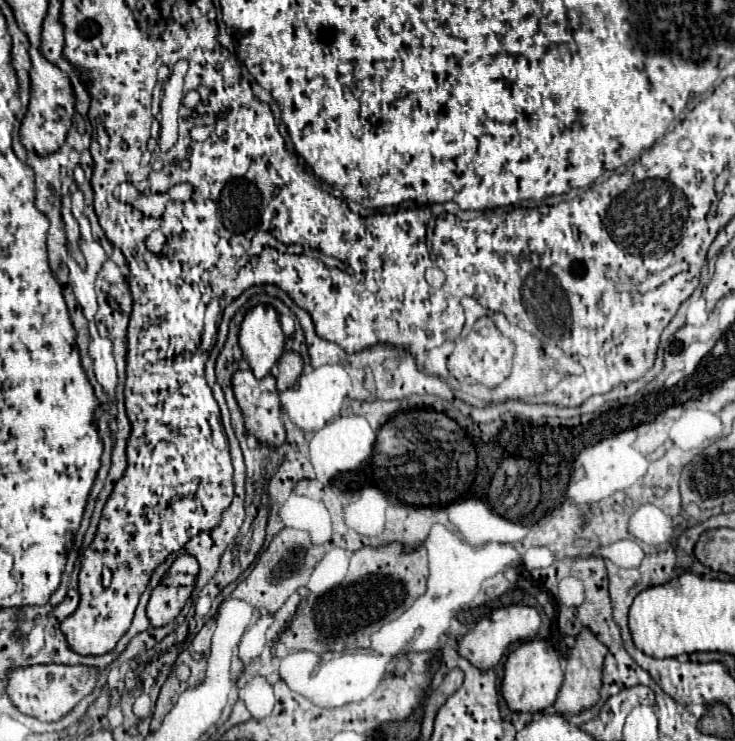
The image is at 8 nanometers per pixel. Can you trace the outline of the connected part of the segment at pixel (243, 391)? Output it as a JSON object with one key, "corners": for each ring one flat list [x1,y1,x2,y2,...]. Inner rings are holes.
{"corners":[[238,370,232,378,232,388,234,388,234,396,236,402,242,410,244,416,244,428,248,434,256,436,258,442,268,444,270,448,278,448,286,442,286,430,282,424,282,406,278,400,278,390,276,390,276,378,272,374,264,376,264,378,256,378,250,370]]}

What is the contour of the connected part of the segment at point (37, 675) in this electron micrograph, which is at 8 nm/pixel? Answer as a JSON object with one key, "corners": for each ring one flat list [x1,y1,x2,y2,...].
{"corners":[[50,664,50,668,16,668,8,674,8,696,22,714,34,716,42,722,56,722,66,716,82,696,88,696,94,690,96,678,96,666]]}

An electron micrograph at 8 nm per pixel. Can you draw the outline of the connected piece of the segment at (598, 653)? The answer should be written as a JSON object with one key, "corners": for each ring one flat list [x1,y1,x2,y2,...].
{"corners":[[590,630,580,632,580,636,576,638,574,650,568,656,568,664,566,664,564,671,564,682,562,682,558,698,554,702,556,712,580,714,582,710,588,710,598,702,600,688,602,688,602,662,604,662,606,652,608,652,608,648]]}

